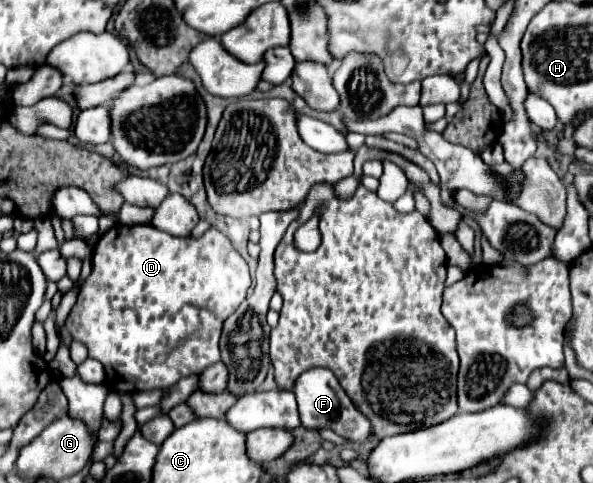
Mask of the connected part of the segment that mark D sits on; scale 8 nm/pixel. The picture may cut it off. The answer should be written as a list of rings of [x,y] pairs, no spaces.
[[[116,224],[114,230],[104,232],[100,236],[100,240],[96,242],[92,262],[94,262],[92,274],[88,276],[88,280],[84,282],[84,286],[78,292],[78,300],[76,300],[72,312],[66,320],[66,328],[68,328],[68,332],[74,340],[80,340],[88,346],[90,358],[102,362],[102,366],[106,370],[104,384],[112,392],[134,394],[134,392],[148,392],[148,390],[166,390],[168,386],[172,386],[180,378],[186,378],[190,374],[200,374],[202,370],[206,370],[208,366],[212,366],[214,362],[220,360],[218,340],[220,340],[220,334],[222,334],[222,324],[242,304],[242,300],[246,298],[246,290],[250,286],[250,274],[248,274],[246,260],[234,250],[230,240],[222,232],[218,232],[216,228],[208,228],[200,238],[190,238],[190,236],[188,238],[176,238],[176,236],[170,236],[170,234],[154,228],[152,224],[146,224],[146,226]]]

